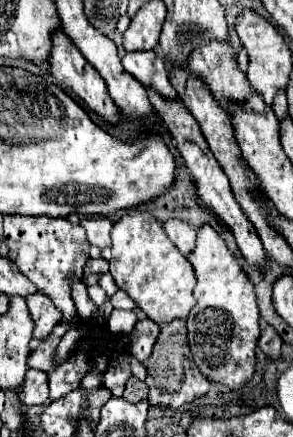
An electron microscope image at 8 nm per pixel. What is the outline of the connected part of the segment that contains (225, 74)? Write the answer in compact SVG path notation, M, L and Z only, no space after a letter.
M211 40L209 44L193 50L187 62L191 72L199 74L207 82L215 94L215 100L221 102L223 108L227 102L245 100L251 96L251 86L247 76L237 66L231 44L223 40Z

